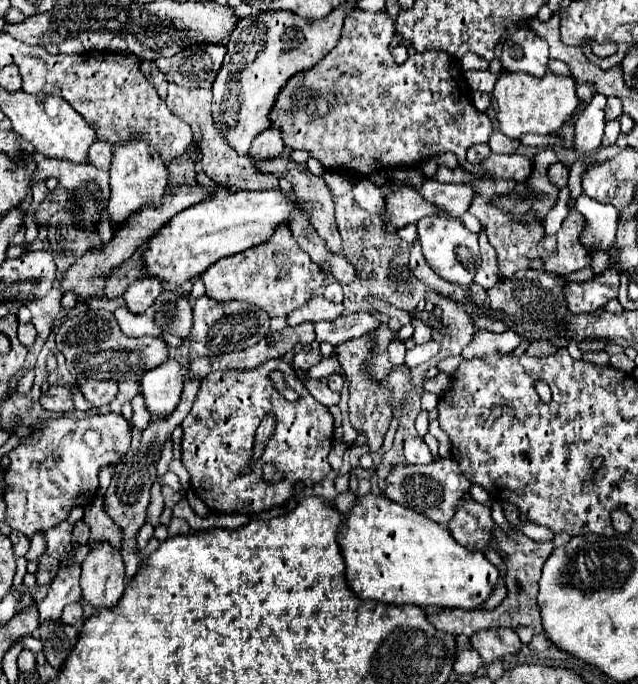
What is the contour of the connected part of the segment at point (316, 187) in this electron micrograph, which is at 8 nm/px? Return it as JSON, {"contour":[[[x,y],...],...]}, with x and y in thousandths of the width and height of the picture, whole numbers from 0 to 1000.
{"contour":[[[469,241],[453,247],[447,259],[459,268],[459,282],[469,285],[472,297],[484,300],[475,308],[497,335],[500,346],[509,352],[513,364],[519,364],[522,370],[534,367],[534,349],[522,311],[522,285],[516,282],[509,265],[503,259],[487,256],[484,250],[472,250]]]}

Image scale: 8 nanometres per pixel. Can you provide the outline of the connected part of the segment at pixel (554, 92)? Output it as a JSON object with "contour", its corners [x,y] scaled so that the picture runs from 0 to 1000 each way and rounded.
{"contour":[[[788,107],[776,130],[770,136],[770,151],[779,171],[779,189],[801,200],[813,203],[823,194],[861,197],[870,194],[889,171],[904,159],[904,139],[901,139],[901,118],[892,113],[876,113],[870,107],[857,107],[854,113],[842,115],[829,107]]]}

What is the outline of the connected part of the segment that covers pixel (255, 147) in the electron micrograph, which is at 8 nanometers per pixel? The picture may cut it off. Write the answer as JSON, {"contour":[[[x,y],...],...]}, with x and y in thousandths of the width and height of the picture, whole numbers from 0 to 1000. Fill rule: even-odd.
{"contour":[[[422,186],[397,203],[390,230],[397,235],[409,235],[409,232],[440,230],[444,224],[447,224],[447,212],[444,212],[444,203],[440,203],[440,192],[431,189],[431,186]]]}

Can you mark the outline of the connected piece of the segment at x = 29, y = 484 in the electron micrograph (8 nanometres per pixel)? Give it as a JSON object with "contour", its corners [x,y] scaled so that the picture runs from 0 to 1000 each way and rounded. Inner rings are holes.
{"contour":[[[168,604],[168,607],[143,607],[133,613],[111,613],[111,610],[92,610],[92,613],[74,613],[67,621],[55,624],[55,633],[49,639],[36,639],[33,651],[14,662],[14,683],[5,692],[8,703],[8,762],[39,785],[52,785],[55,776],[74,776],[99,762],[105,762],[105,753],[114,741],[127,738],[133,741],[152,721],[152,692],[165,680],[183,677],[205,651],[205,624],[187,604]]]}

